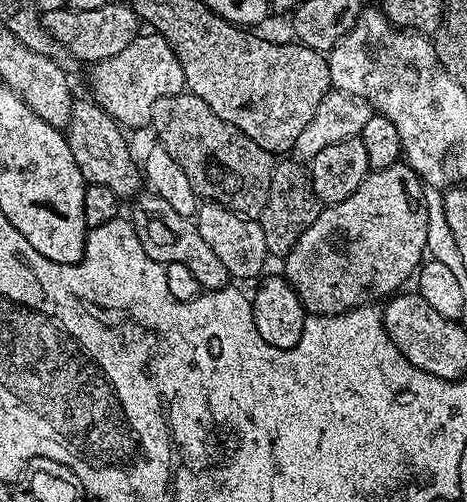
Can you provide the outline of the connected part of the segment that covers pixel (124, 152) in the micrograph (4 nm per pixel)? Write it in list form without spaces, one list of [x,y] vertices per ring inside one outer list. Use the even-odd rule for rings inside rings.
[[[90,98],[76,102],[71,109],[71,119],[65,128],[67,144],[73,153],[73,161],[77,161],[77,169],[81,169],[81,177],[88,184],[96,183],[113,189],[113,193],[120,200],[127,201],[140,194],[141,167],[131,156],[127,148],[127,139],[124,128],[120,127],[114,119],[100,109],[98,103]]]

